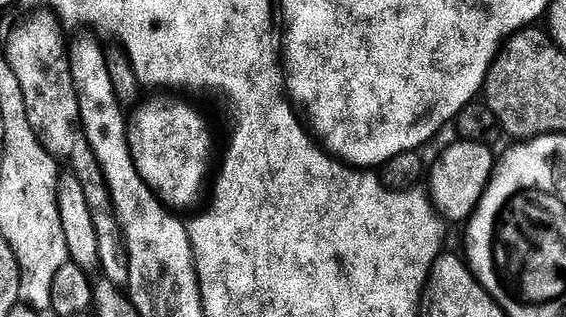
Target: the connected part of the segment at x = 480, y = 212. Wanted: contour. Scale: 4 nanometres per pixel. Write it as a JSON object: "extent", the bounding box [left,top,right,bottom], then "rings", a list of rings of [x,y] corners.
{"extent":[463,142,535,295],"rings":[[[521,142],[514,145],[506,152],[502,162],[500,159],[498,168],[488,182],[480,202],[478,203],[473,215],[466,221],[465,227],[465,254],[463,253],[466,267],[472,276],[482,286],[484,291],[490,295],[491,291],[496,288],[495,282],[492,281],[490,272],[497,262],[493,257],[493,240],[495,238],[495,226],[497,218],[509,200],[517,195],[523,183],[532,185],[534,183],[531,174],[531,162],[535,162],[535,156],[521,156],[521,152],[529,152],[529,143]]]}

